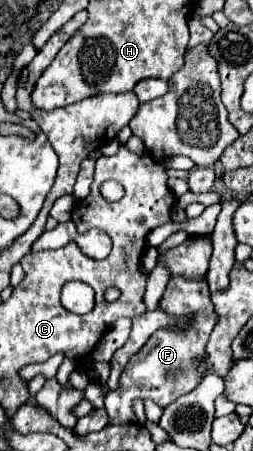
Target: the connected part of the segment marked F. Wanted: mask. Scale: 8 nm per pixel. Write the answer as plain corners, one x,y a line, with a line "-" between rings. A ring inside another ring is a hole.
171,277
159,301
159,309
163,309
167,315
173,315
173,317
191,315
191,321
185,327
177,325
177,327
159,329
157,333
149,337
149,341
145,343
145,347
141,347
141,351
133,357
133,361
127,363
119,379
119,387
115,391
109,391
105,397
105,409
109,413
111,425
135,423
135,413
131,409
133,399
153,399
157,405
167,407
181,395
193,391
201,383
207,371
205,361
197,361
205,357
205,345
209,341
213,327
217,325
217,313
211,303
207,281

